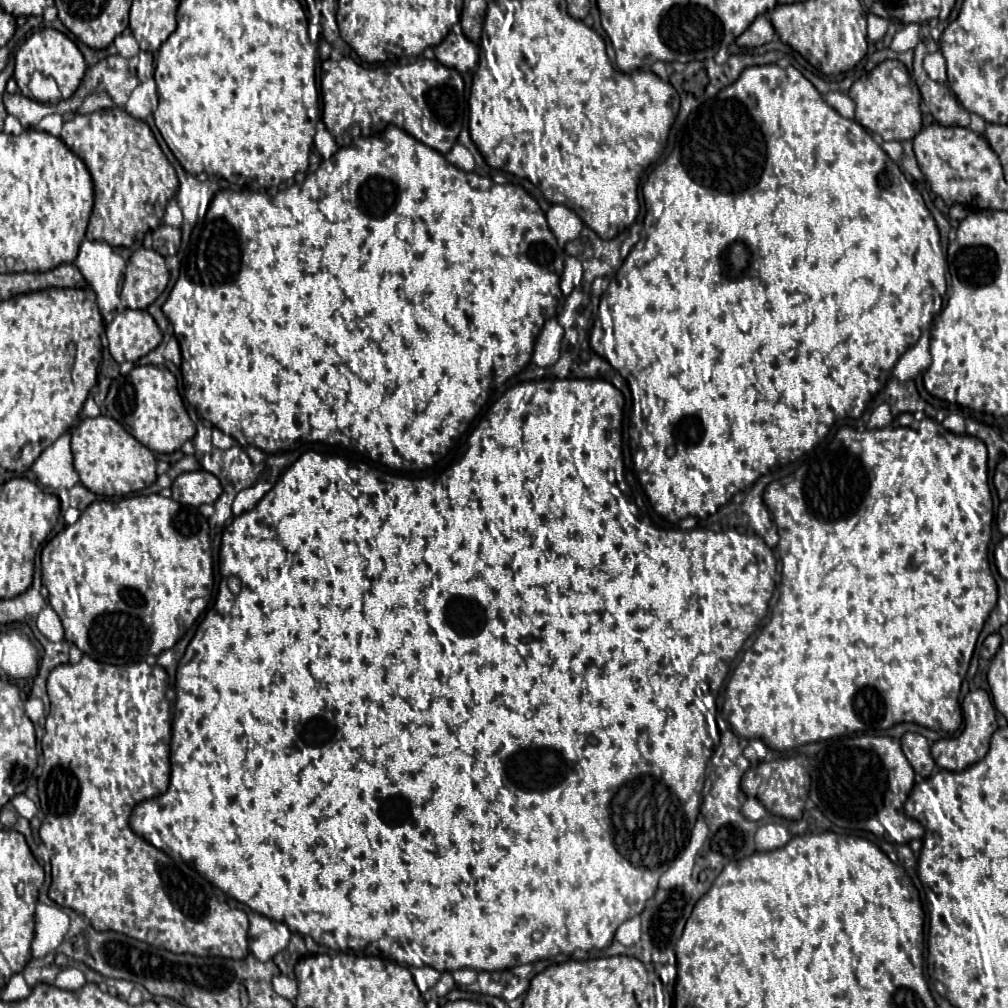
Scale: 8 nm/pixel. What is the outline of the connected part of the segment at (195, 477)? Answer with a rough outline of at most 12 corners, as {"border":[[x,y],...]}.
{"border":[[208,471],[182,473],[172,483],[172,499],[200,507],[222,493]]}

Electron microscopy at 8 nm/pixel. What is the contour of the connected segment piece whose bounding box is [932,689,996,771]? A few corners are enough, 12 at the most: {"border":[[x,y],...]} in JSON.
{"border":[[984,689],[962,701],[964,729],[932,745],[940,769],[980,761],[996,731],[996,709]]}

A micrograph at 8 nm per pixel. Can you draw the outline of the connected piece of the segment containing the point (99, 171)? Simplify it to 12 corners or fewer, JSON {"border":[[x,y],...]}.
{"border":[[76,113],[60,137],[94,181],[88,239],[130,247],[178,191],[144,121]]}

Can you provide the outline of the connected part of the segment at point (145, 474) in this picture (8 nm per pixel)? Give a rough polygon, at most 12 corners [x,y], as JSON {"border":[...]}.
{"border":[[82,419],[74,469],[96,495],[156,481],[154,453],[116,419]]}

